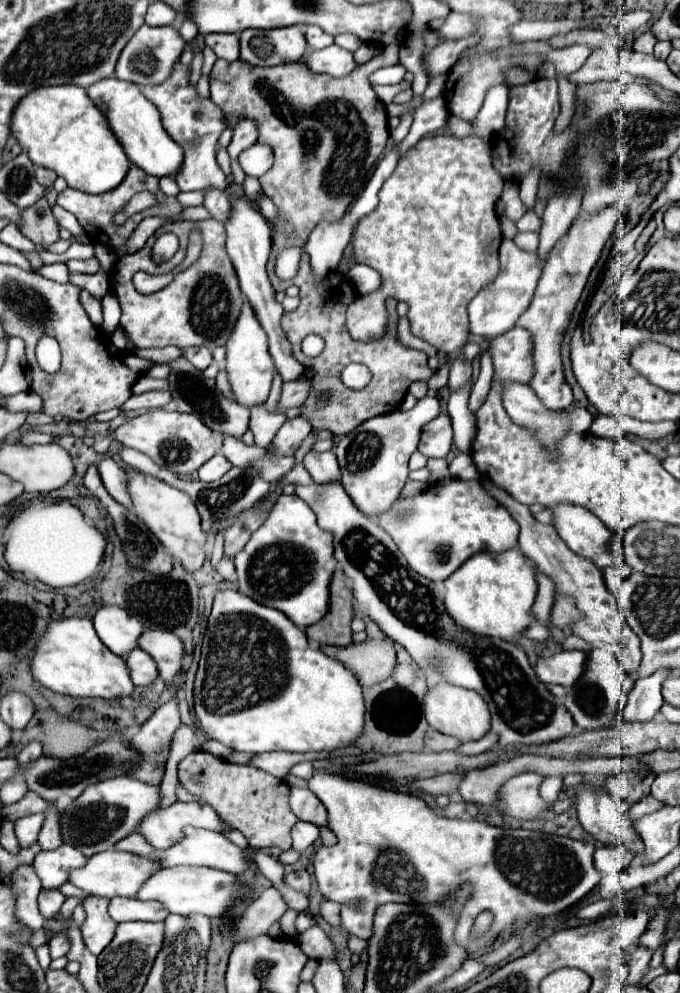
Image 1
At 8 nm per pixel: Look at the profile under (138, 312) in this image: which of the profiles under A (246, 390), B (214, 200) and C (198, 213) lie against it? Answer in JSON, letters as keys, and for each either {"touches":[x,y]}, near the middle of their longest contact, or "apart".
{"A":{"touches":[235,323]},"B":{"touches":[217,220]},"C":{"touches":[195,221]}}

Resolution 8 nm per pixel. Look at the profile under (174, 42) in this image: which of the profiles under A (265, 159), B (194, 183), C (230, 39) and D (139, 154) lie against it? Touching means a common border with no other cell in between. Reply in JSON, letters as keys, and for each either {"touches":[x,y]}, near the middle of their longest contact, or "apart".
{"A":"apart","B":{"touches":[164,80]},"C":"apart","D":{"touches":[127,81]}}

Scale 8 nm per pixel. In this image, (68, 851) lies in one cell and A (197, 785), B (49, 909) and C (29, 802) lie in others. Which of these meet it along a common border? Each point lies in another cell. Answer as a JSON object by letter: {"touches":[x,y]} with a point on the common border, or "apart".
{"A":"apart","B":{"touches":[50,889]},"C":"apart"}

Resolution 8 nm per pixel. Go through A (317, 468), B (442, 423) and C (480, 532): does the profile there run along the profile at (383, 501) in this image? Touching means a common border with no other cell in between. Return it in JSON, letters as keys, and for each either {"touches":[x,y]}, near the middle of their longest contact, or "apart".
{"A":{"touches":[337,463]},"B":{"touches":[421,429]},"C":{"touches":[389,509]}}

